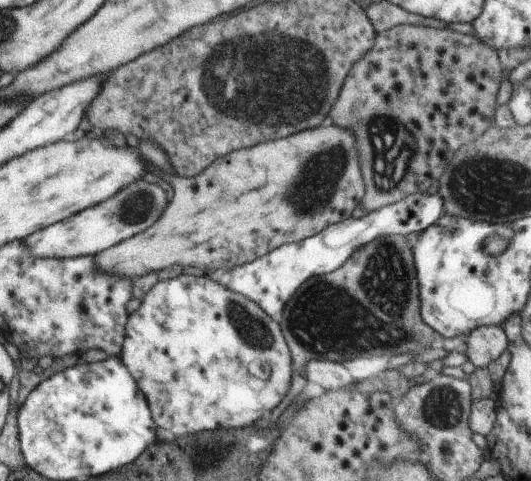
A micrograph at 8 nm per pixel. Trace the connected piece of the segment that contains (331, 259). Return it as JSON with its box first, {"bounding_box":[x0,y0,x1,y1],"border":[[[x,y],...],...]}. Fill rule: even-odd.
{"bounding_box":[227,191,446,319],"border":[[[427,191],[415,193],[379,210],[368,212],[361,218],[350,217],[332,224],[305,240],[284,244],[253,262],[233,267],[227,287],[257,303],[270,317],[279,319],[286,302],[307,279],[336,271],[355,251],[376,238],[394,239],[424,231],[443,215],[446,213],[440,194],[432,195]]]}

